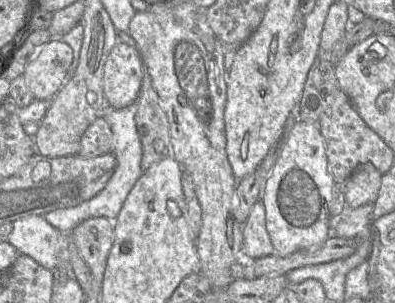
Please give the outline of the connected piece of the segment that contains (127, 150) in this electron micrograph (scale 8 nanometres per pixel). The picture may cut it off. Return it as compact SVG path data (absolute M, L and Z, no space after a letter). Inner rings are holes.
M136 102L121 109L108 106L104 110L104 119L108 123L113 135L112 152L117 160L115 171L104 189L92 199L75 207L57 209L43 215L45 220L59 232L71 233L80 223L93 217L105 217L113 221L117 218L129 192L143 173L141 167L142 146L135 122L136 112Z

